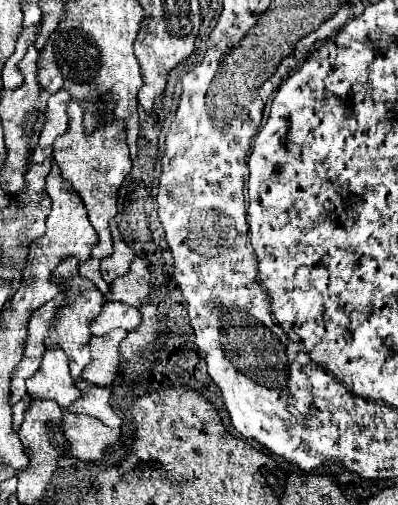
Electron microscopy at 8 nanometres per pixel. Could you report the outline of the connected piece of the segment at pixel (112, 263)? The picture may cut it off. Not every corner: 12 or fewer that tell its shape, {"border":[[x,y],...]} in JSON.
{"border":[[110,222],[114,252],[102,260],[100,272],[106,282],[126,274],[136,258]]}

